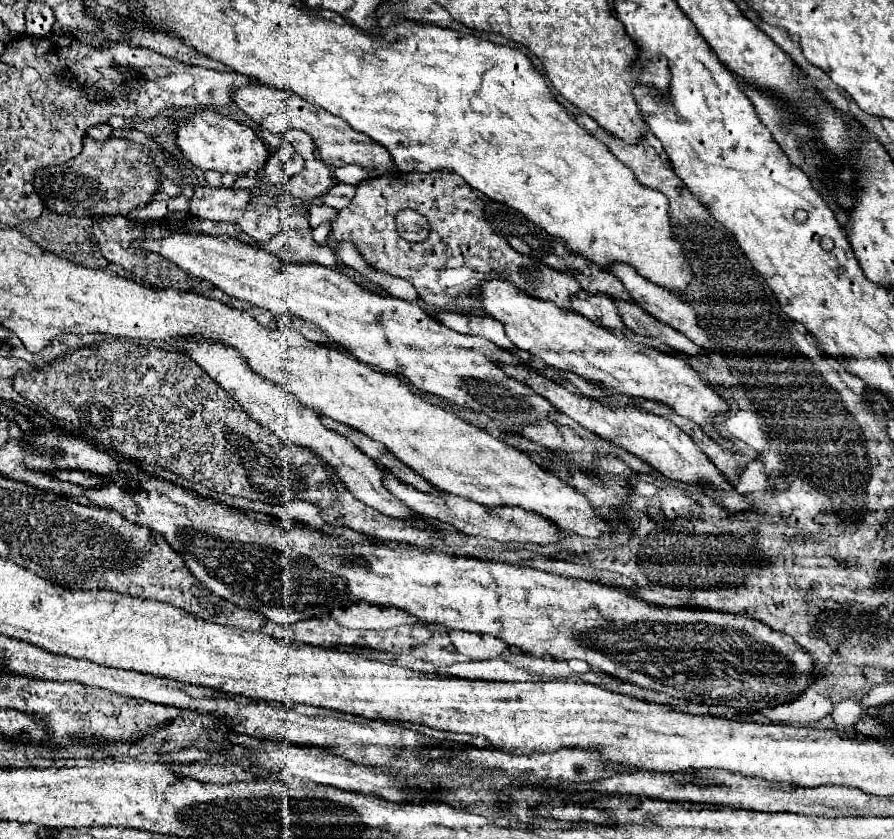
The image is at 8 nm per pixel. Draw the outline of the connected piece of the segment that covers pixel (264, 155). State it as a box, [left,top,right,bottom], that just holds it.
[176,110,270,176]

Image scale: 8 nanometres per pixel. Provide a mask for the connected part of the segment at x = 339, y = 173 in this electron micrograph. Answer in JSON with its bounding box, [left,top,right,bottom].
[332,164,368,184]

